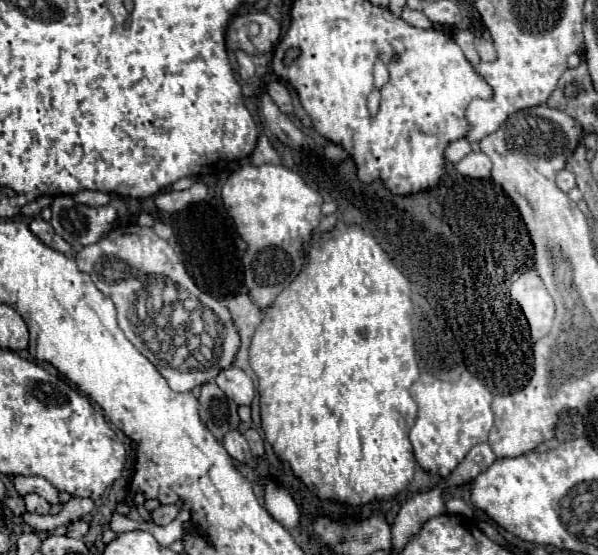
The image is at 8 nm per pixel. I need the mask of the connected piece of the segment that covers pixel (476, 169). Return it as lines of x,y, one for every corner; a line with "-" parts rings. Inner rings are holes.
473,151
469,153
465,159
461,159
455,169
463,175
463,177
471,177
471,179
489,179
491,177
491,159
481,153
481,151

